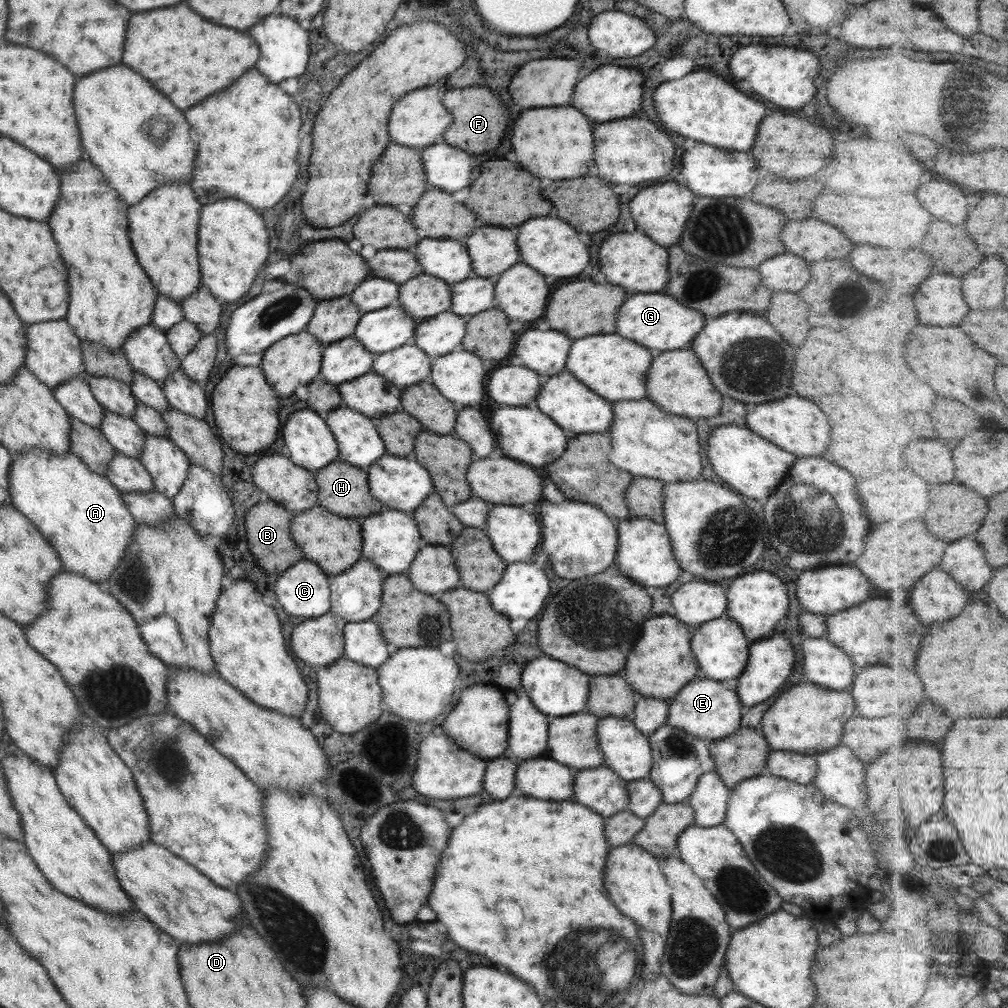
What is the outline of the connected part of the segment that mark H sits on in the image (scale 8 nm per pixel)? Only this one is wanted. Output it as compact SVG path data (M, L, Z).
M333 460L323 468L316 470L313 476L318 488L316 504L331 514L337 514L343 518L361 518L362 520L365 516L374 515L383 508L383 504L369 494L367 473L363 469Z

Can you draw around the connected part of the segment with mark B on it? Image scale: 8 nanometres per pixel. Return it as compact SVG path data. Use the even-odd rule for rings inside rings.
M272 500L261 501L251 505L244 514L244 529L247 538L247 548L259 568L269 574L281 574L292 564L299 562L303 556L300 548L294 544L289 527L293 515Z

